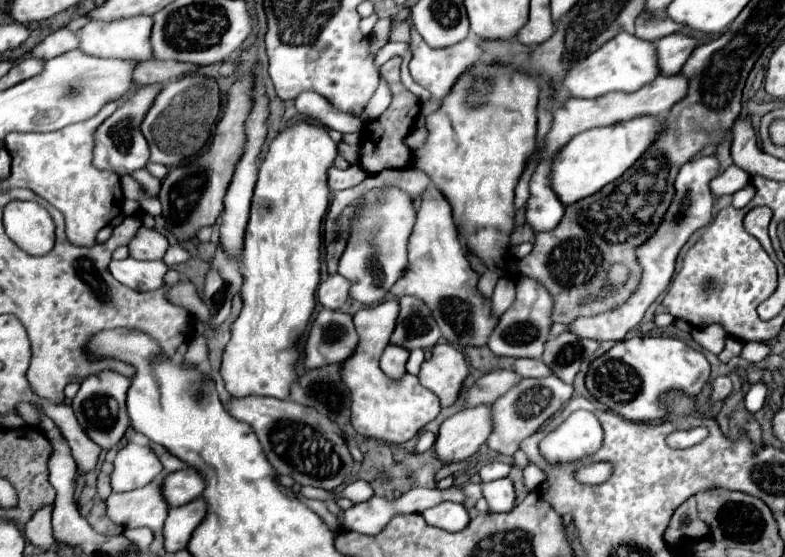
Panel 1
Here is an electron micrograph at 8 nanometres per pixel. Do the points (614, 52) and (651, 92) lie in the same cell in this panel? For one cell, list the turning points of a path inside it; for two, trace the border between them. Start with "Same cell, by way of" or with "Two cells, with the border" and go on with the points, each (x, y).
Two cells, with the border (572, 98), (600, 98), (602, 95), (611, 94), (614, 91), (634, 92), (640, 90), (640, 87), (643, 87), (646, 83), (651, 83), (661, 74)

